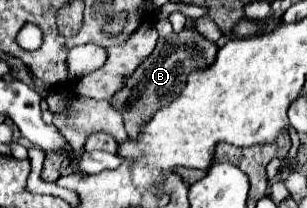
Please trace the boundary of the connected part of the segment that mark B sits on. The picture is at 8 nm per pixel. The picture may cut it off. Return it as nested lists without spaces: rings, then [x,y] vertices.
[[[184,28],[178,34],[174,32],[166,38],[158,38],[152,54],[134,70],[132,76],[124,80],[124,88],[118,90],[110,100],[112,106],[124,118],[124,128],[128,138],[138,138],[142,126],[156,114],[158,106],[170,104],[174,98],[178,98],[178,94],[182,92],[182,86],[186,86],[186,78],[194,70],[204,70],[212,66],[216,52],[218,52],[218,46],[214,42],[206,40],[202,34],[190,28]]]

